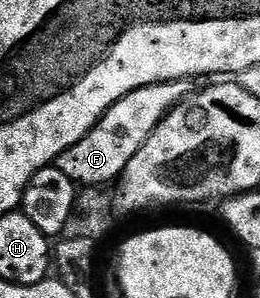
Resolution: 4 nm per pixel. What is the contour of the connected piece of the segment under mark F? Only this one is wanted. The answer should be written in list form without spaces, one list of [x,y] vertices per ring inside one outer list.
[[[169,80],[159,84],[149,84],[140,90],[132,90],[124,98],[117,100],[109,110],[98,120],[98,125],[76,146],[64,150],[56,161],[56,167],[64,170],[68,178],[76,186],[83,189],[96,188],[99,186],[113,185],[121,177],[122,172],[136,158],[136,150],[148,142],[152,130],[160,126],[162,119],[171,112],[173,108],[191,95],[192,86],[190,80]]]

